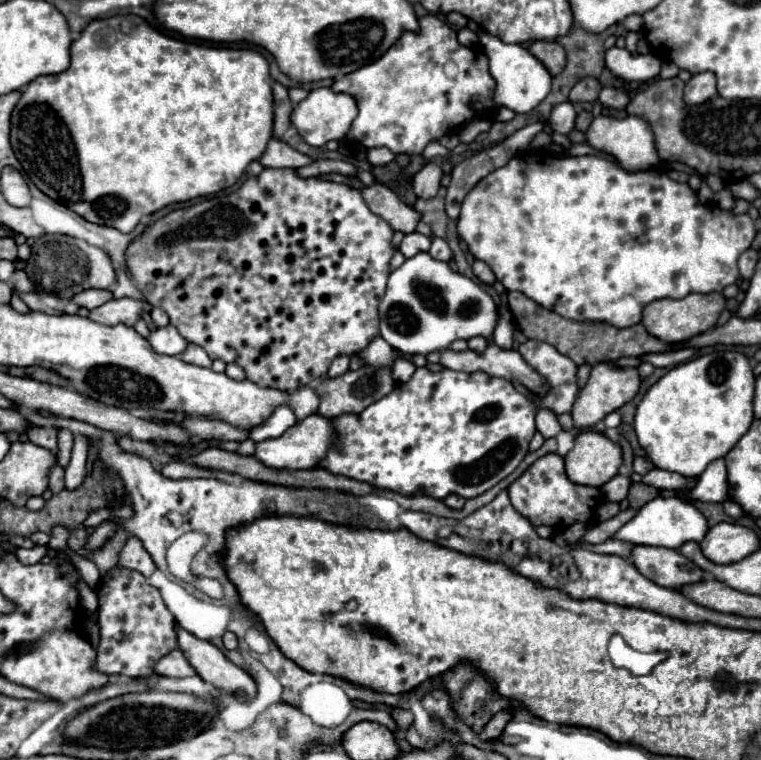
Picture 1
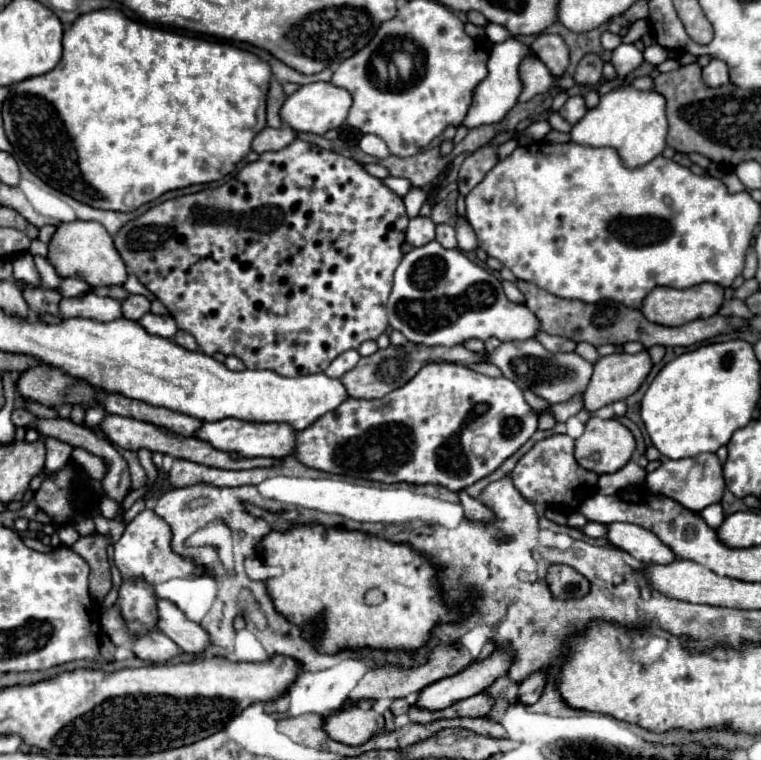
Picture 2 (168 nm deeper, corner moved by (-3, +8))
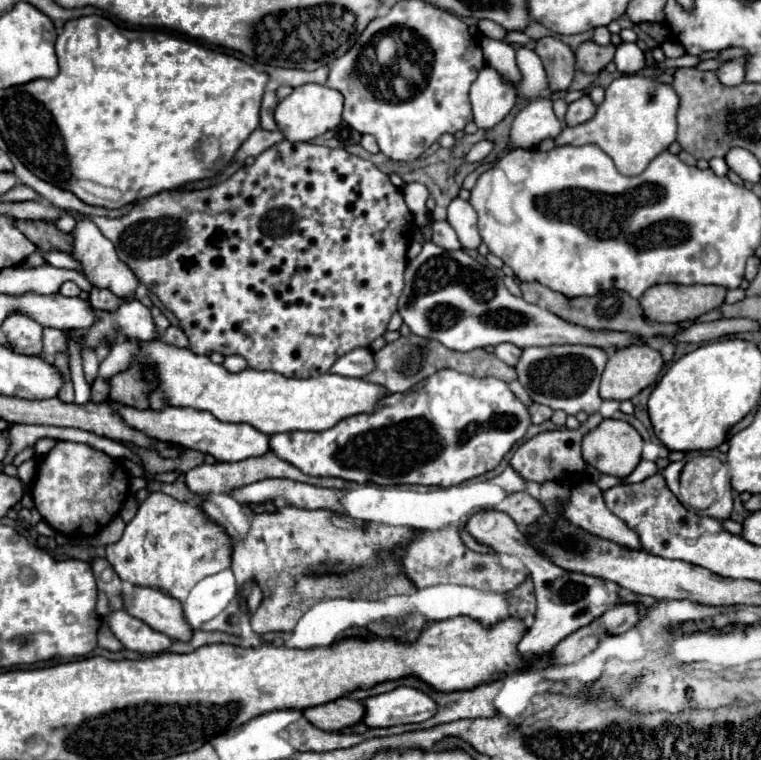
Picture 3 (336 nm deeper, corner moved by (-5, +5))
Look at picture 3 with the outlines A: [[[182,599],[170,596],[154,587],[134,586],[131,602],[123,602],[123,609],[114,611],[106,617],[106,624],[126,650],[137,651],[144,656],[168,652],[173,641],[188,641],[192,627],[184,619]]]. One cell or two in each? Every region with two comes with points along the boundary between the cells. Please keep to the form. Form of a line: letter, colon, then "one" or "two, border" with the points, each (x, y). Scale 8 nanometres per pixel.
A: two, border (123, 609), (134, 617), (143, 620), (152, 628), (163, 632), (172, 641)

